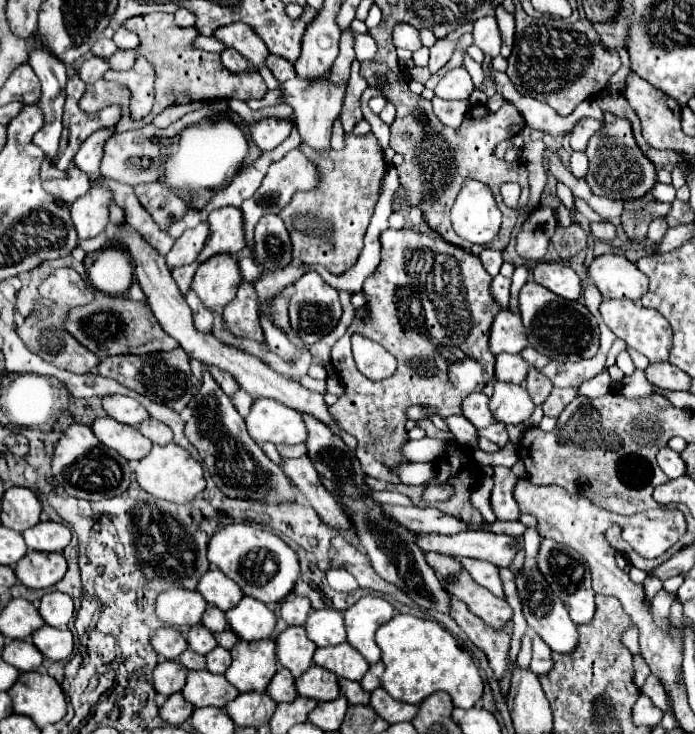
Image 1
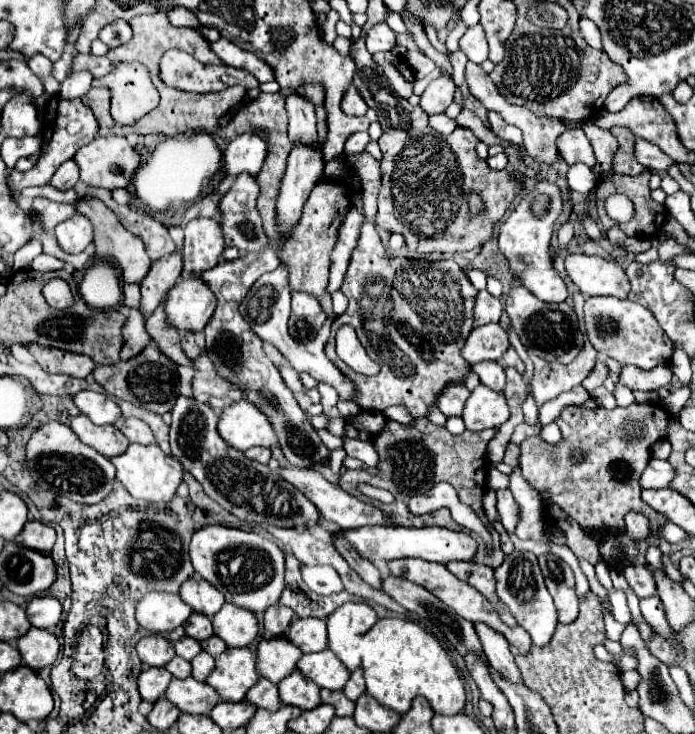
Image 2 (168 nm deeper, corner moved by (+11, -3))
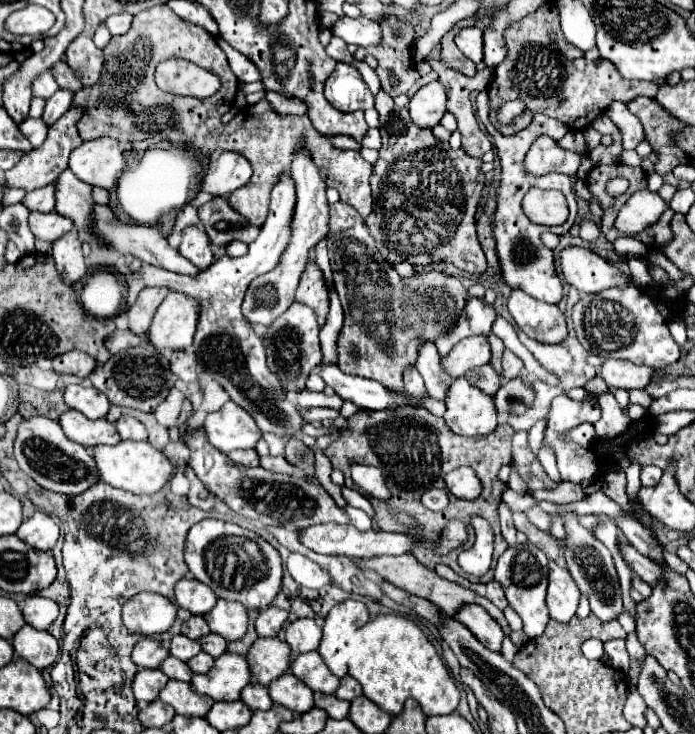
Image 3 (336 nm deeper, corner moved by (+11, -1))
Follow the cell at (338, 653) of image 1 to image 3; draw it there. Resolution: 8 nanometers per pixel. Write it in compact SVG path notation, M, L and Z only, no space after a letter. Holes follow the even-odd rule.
M314 650L314 652L306 652L300 654L292 664L290 664L292 674L304 682L308 688L312 688L314 692L322 692L322 694L334 694L338 690L340 680L328 670L328 666L324 664L322 656Z

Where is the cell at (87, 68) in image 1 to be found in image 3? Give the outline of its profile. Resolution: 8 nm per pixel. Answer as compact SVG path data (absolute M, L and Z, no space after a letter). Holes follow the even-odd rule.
M58 90L52 98L46 100L46 108L44 108L44 114L42 114L42 120L46 126L52 126L72 104L72 92L68 90Z

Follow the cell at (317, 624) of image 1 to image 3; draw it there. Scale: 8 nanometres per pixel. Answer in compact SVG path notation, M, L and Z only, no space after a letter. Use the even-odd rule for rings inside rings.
M300 618L292 624L288 624L286 636L288 636L288 644L290 644L292 652L296 652L296 654L312 652L318 648L318 642L322 638L322 628L312 618Z

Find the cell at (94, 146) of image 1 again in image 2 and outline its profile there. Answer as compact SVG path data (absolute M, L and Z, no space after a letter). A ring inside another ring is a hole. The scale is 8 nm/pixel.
M68 160L56 170L50 184L60 190L66 190L66 188L74 188L78 184L78 180L80 180L80 168L76 168L74 160Z

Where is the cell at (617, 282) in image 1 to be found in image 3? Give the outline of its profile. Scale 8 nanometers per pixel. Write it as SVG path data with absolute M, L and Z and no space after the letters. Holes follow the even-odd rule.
M568 246L560 252L560 268L566 282L580 292L602 292L614 286L634 284L614 264L580 246Z

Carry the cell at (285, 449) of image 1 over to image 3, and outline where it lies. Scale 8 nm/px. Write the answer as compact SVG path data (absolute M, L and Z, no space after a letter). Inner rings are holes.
M232 450L232 452L228 452L228 458L242 466L248 466L248 468L254 468L260 464L256 450Z

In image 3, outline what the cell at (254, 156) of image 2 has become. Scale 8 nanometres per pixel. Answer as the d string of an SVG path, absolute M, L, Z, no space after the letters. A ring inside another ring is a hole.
M222 152L218 160L212 160L206 168L200 190L210 196L228 196L242 188L252 176L248 160L236 152Z

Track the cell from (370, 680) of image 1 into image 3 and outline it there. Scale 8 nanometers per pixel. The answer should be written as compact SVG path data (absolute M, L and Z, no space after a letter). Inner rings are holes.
M344 676L342 680L340 680L340 688L336 690L336 698L340 698L340 700L354 700L354 698L358 698L362 694L362 690L360 690L360 684L354 680L354 678L350 678L350 676Z

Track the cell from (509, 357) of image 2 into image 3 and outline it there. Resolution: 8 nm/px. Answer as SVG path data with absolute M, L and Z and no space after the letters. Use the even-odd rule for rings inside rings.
M504 350L504 356L502 356L502 378L512 380L512 378L516 378L520 374L522 368L524 368L522 360L514 352Z

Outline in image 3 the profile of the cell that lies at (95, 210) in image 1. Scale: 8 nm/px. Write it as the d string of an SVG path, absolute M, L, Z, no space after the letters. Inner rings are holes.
M68 232L54 242L52 258L56 262L58 274L70 284L78 282L88 272L84 264L84 256L82 256L80 238L74 232Z

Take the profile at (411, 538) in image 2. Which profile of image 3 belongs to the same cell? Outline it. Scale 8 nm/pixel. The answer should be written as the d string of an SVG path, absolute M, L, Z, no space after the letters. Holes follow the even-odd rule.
M320 524L320 526L310 526L300 532L300 542L318 552L318 554L342 554L348 558L372 558L372 556L382 556L382 554L406 554L410 552L412 544L420 536L408 536L408 534L396 534L396 532L360 532L352 524L342 526L342 524Z

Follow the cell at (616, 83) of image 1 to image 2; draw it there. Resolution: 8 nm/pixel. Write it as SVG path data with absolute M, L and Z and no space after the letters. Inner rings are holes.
M582 18L580 20L580 34L582 38L592 46L592 48L602 48L602 36L600 36L600 30L596 28L596 24L588 18Z

